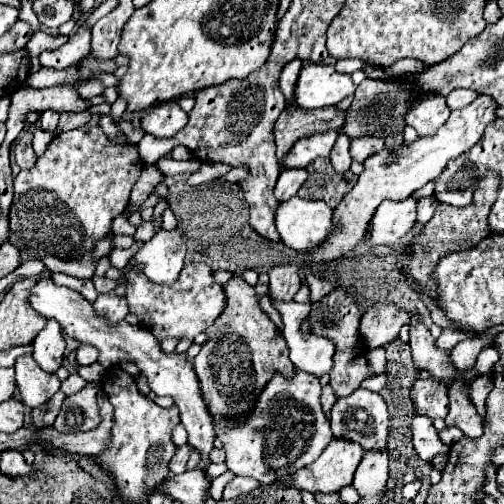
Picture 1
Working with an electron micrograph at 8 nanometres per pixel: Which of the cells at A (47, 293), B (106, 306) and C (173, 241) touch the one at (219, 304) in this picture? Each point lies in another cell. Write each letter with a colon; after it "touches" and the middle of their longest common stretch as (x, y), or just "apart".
A: touches (150, 331)
B: touches (127, 302)
C: touches (158, 282)

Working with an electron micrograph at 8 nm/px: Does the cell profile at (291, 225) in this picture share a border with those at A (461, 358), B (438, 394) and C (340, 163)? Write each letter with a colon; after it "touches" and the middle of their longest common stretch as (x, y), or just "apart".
A: apart
B: apart
C: apart

